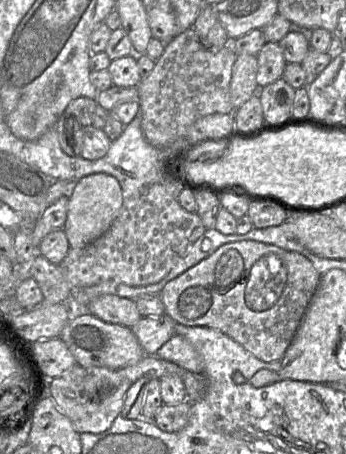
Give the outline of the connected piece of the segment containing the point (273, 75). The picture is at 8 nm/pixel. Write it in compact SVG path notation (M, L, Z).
M266 42L257 54L257 83L260 88L281 78L287 64L283 52L276 42Z

